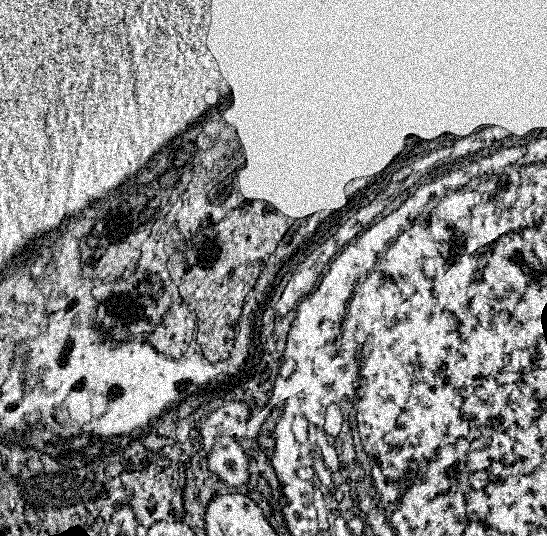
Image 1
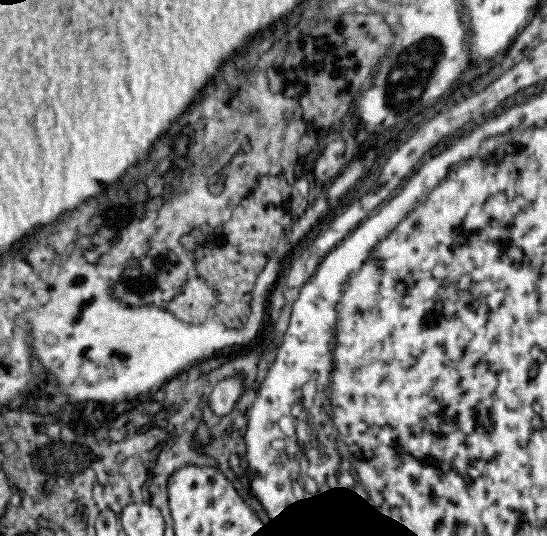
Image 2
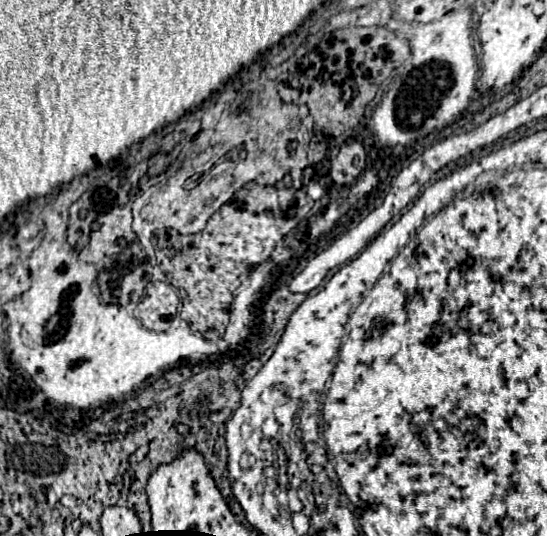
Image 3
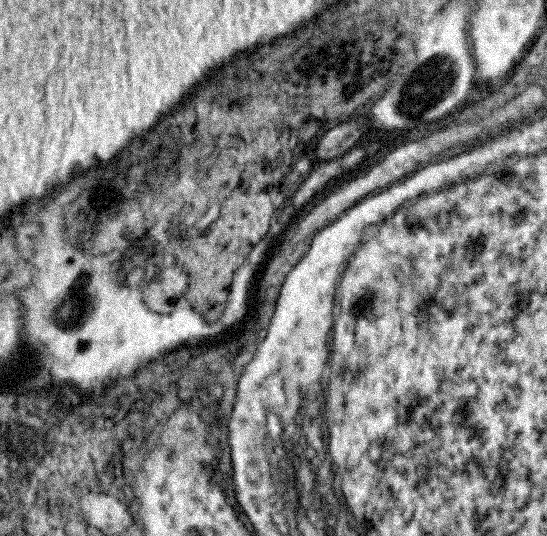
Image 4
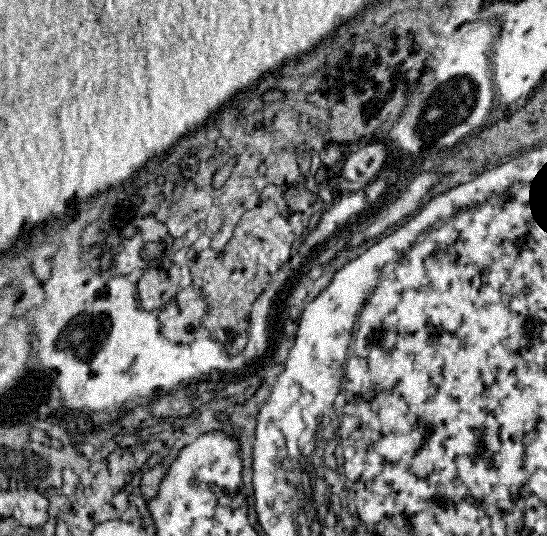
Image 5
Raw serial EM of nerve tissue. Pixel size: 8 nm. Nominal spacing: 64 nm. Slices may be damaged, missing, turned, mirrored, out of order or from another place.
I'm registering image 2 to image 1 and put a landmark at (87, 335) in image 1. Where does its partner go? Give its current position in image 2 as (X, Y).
(94, 309)

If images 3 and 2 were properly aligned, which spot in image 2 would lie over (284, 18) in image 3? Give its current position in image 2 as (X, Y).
(274, 1)

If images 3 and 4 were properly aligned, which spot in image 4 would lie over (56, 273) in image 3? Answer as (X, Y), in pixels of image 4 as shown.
(64, 267)

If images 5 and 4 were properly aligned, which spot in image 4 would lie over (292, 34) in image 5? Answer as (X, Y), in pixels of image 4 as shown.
(268, 15)

